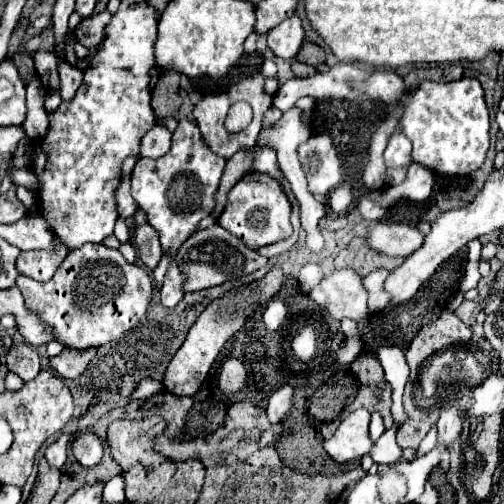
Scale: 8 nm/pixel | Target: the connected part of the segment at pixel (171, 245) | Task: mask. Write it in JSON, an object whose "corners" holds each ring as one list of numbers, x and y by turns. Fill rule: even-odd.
{"corners":[[178,120,178,128,172,134,172,148,156,160,138,158,132,170,132,198,146,214,148,224,158,232,162,254,170,256,170,266,160,290,160,302,166,308,174,308,184,296,186,274,180,270,176,254,182,242,186,242,198,230,200,220,212,214,214,192,218,190,224,166,226,160,208,148,198,126,194,122]]}

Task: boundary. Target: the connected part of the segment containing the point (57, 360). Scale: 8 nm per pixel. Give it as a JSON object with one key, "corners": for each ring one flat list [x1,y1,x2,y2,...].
{"corners":[[62,350,58,356,48,358,50,368,56,370,62,378,76,378,84,372,88,362,94,358,96,350,86,350,86,352,76,352,76,350]]}

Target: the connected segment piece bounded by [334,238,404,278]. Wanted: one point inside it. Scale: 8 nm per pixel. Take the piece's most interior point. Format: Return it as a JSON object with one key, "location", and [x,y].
{"location":[358,256]}

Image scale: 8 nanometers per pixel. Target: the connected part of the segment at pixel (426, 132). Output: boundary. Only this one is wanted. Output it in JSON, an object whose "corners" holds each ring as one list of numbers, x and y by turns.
{"corners":[[462,78,448,84,424,82,404,94,406,104,400,120,402,132,414,144,412,160,448,176,466,176,478,170,490,146,490,120,484,90,476,78]]}

